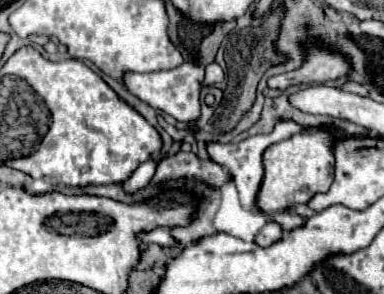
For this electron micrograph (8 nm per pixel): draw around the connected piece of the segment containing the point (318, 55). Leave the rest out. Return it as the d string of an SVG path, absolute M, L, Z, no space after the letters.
M311 48L305 68L295 70L295 72L277 74L267 80L267 86L275 90L277 88L285 90L293 84L309 84L309 82L323 84L327 78L341 78L341 76L347 76L349 72L351 72L349 62L343 54L329 54L325 50Z

